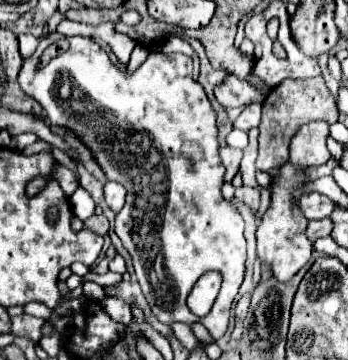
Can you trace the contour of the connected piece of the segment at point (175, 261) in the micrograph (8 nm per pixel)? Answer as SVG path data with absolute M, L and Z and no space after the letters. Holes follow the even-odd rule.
M50 33L46 39L40 39L40 45L38 45L36 53L34 53L30 59L24 61L22 71L20 71L20 75L18 75L18 83L20 83L22 91L28 93L30 97L34 97L34 99L42 105L44 115L46 115L46 121L48 121L52 127L68 129L68 131L72 131L74 135L78 135L80 141L86 143L86 147L92 151L94 161L100 165L100 169L104 171L104 175L106 175L108 181L116 181L116 183L120 183L120 185L126 187L126 205L124 205L124 211L120 211L120 213L116 215L114 231L116 231L116 235L120 237L124 249L130 253L130 257L132 257L132 261L134 261L134 273L136 273L138 283L140 283L140 287L142 287L142 293L144 293L144 297L148 299L150 309L152 309L152 313L158 317L158 321L162 321L162 323L166 323L166 325L170 325L170 323L174 323L174 321L182 321L182 323L186 323L186 325L198 321L198 323L206 325L206 329L210 331L210 335L212 335L214 339L222 337L222 335L226 333L226 329L228 329L230 307L232 307L232 303L234 303L234 299L236 299L236 295L238 295L238 287L240 287L242 279L244 279L244 261L246 261L244 219L242 219L240 211L236 209L236 205L234 205L232 201L224 199L224 197L222 197L222 191L220 191L220 189L222 189L222 183L224 183L224 173L226 173L226 169L224 169L222 159L220 159L220 155L218 155L220 145L218 145L216 111L212 109L212 105L210 105L210 101L208 101L208 97L206 97L204 87L202 87L198 81L192 79L192 59L186 57L186 55L182 55L182 53L170 53L170 55L164 55L164 53L150 53L148 59L146 59L136 71L128 71L128 67L124 67L124 65L116 67L116 65L110 61L108 53L106 53L96 41L86 39L86 37L70 37L70 39L68 39L70 49L68 49L66 53L54 57L46 67L38 69L36 65L38 65L38 61L40 61L42 51L44 51L48 45L56 43L60 37L62 37L60 33ZM162 267L164 267L164 271L168 273L168 277L162 277ZM210 269L216 269L216 271L222 273L222 279L224 279L224 281L222 281L222 289L220 289L220 293L218 293L218 297L216 297L216 301L214 301L210 313L208 313L206 317L196 317L196 315L188 309L186 297L188 297L190 289L194 287L194 283L198 281L198 277L200 277L202 273L210 271Z

